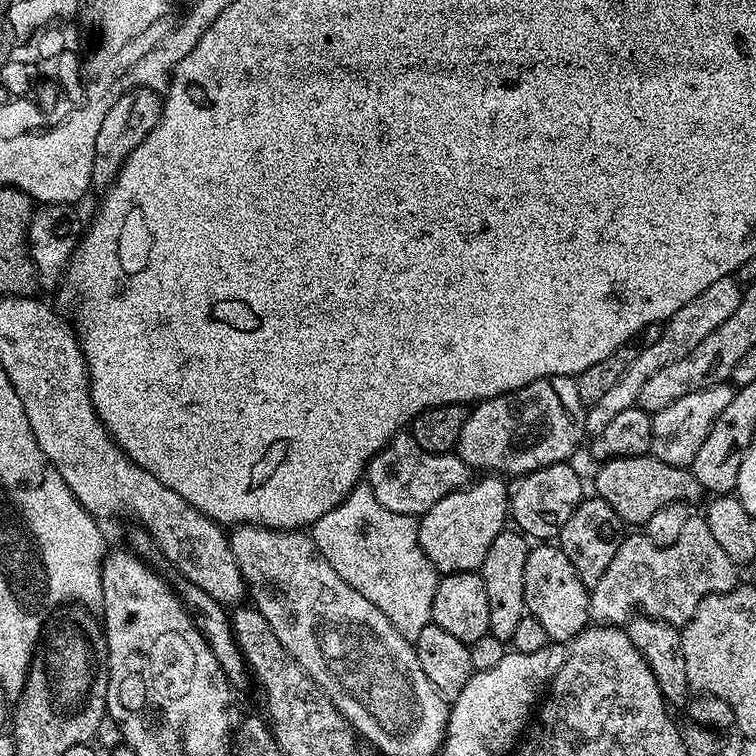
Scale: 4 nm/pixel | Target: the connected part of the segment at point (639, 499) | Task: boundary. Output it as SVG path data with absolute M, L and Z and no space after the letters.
M651 454L646 456L615 456L612 460L603 461L599 467L600 469L596 472L595 495L601 496L606 502L610 502L610 506L614 506L618 518L622 518L625 525L628 526L632 526L632 524L644 525L656 511L662 510L662 506L693 502L692 500L702 496L700 483L698 478L694 478L691 467L679 468L673 464L662 462L657 456Z

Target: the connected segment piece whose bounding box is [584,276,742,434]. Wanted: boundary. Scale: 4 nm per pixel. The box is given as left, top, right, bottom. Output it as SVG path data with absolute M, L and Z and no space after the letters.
M727 276L714 282L714 286L706 286L706 290L702 290L702 294L698 294L693 300L686 302L686 306L682 306L682 310L675 312L669 320L663 321L662 327L659 329L659 331L661 330L660 337L653 344L646 345L644 349L641 347L637 351L634 362L630 362L626 374L622 374L622 378L618 378L618 382L614 382L613 388L599 402L587 405L584 418L585 429L592 434L601 432L613 418L618 418L618 414L622 414L622 410L637 407L636 399L642 386L646 386L646 378L658 374L658 370L662 370L662 366L670 366L670 362L678 362L678 358L686 358L690 354L690 350L694 350L694 346L698 346L698 342L702 342L702 338L706 338L714 330L718 330L718 326L722 326L722 322L726 322L726 318L730 318L730 314L734 314L734 310L738 310L741 299L741 285L732 276Z

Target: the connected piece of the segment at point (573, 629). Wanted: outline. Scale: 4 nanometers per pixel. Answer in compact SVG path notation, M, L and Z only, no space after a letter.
M540 542L529 547L526 566L522 570L524 606L527 615L538 618L549 641L570 642L579 632L589 627L588 597L590 589L578 578L570 558L552 542Z

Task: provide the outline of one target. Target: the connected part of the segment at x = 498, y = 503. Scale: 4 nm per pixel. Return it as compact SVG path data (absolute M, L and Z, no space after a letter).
M484 474L479 479L477 484L475 481L469 487L446 494L442 502L434 502L434 506L419 517L418 542L437 573L475 572L480 569L486 550L490 550L490 542L494 542L509 523L509 485L504 485L507 483L495 474Z

